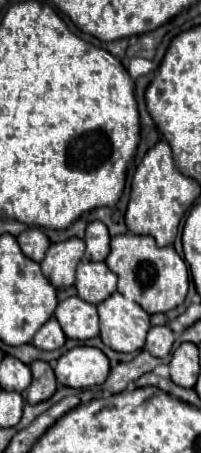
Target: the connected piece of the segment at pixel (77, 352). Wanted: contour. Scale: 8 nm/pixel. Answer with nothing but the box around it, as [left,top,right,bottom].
[55,346,109,388]

